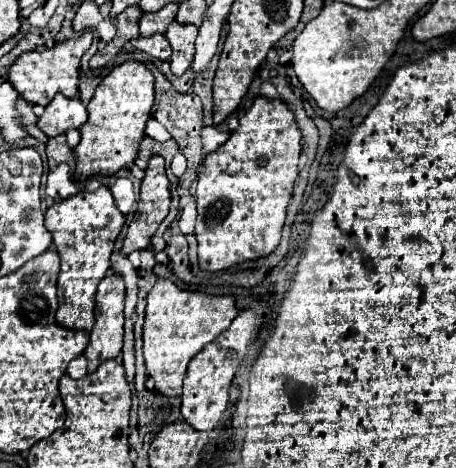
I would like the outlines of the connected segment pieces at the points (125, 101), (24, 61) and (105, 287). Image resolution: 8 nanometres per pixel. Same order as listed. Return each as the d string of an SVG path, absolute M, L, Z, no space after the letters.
M125 61L115 67L97 87L89 101L89 119L79 129L81 143L75 147L77 181L87 181L93 175L115 175L119 169L127 169L139 151L139 143L145 137L145 123L153 109L153 73L139 61Z
M87 31L75 39L67 39L63 43L57 43L51 49L45 51L27 51L9 69L7 81L15 87L15 91L33 105L49 105L51 99L57 93L63 93L65 97L77 97L77 81L79 81L79 63L81 55L89 49L93 35Z
M109 273L97 287L95 297L95 325L91 341L85 349L89 361L87 371L95 371L103 361L115 359L123 347L123 301L125 283L117 273Z

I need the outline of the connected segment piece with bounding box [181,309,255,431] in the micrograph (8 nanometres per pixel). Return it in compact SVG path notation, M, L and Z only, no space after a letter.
M251 309L241 311L229 329L225 329L215 341L211 341L209 345L205 345L205 349L201 353L197 353L189 367L187 367L187 375L183 381L183 403L181 403L181 413L183 419L197 431L209 431L215 429L217 421L221 419L223 411L227 409L227 401L229 401L229 387L231 387L231 379L239 367L239 363L243 361L245 353L247 353L247 345L253 333L253 323L255 323L255 315Z

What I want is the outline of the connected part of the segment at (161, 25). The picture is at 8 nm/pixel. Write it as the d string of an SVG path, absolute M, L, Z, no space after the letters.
M169 3L155 13L143 13L141 19L139 19L141 35L149 37L149 35L155 35L155 33L165 33L169 23L175 19L175 13L177 13L177 3Z

